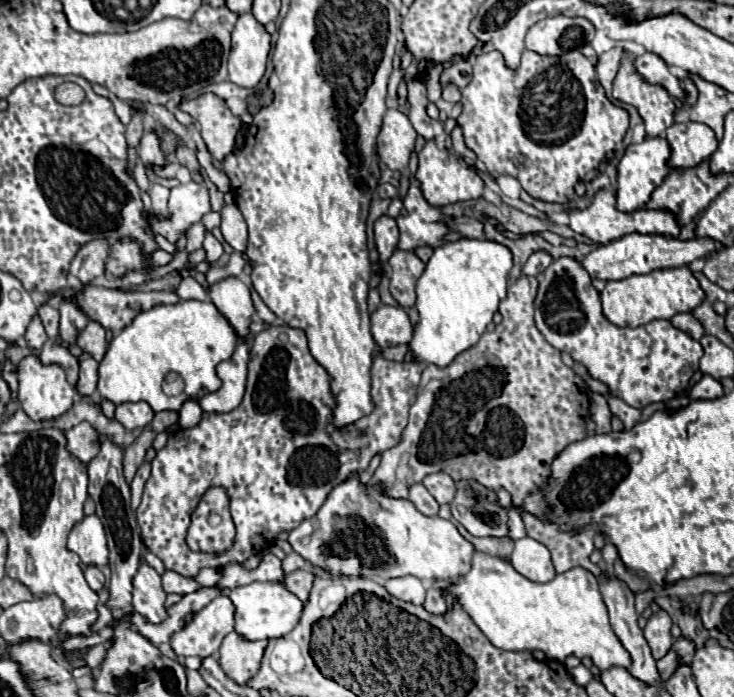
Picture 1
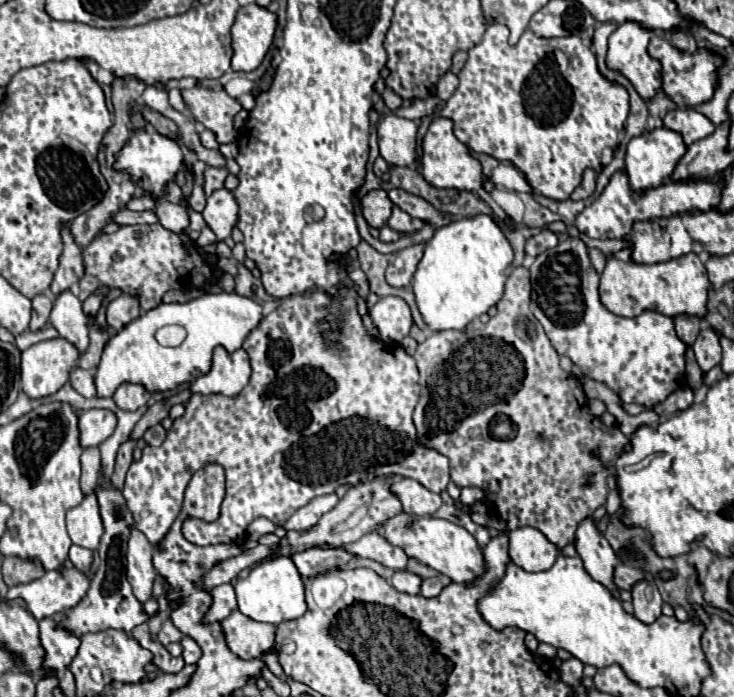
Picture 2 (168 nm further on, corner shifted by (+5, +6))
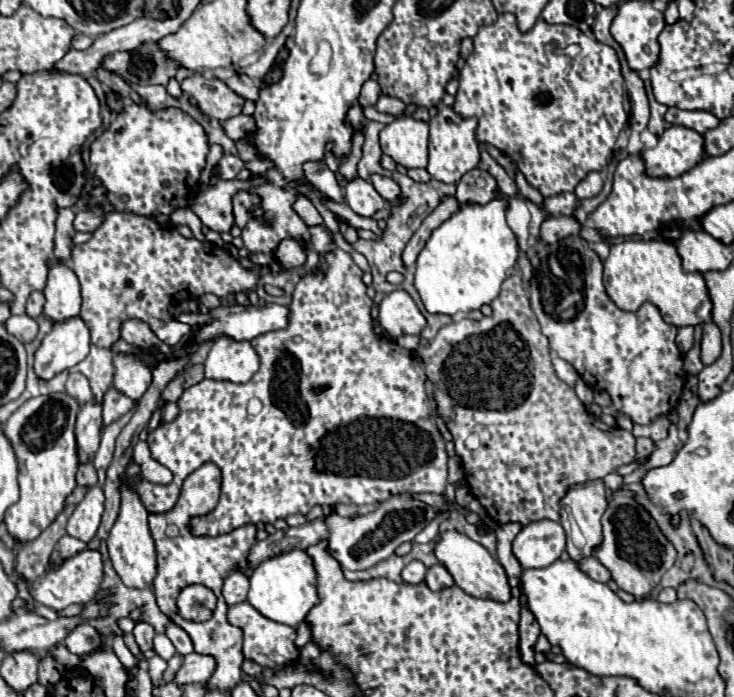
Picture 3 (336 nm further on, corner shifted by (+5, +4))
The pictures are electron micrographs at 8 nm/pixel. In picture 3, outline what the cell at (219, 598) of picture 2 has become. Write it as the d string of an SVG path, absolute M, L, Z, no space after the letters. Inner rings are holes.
M236 571L224 579L222 595L228 605L236 605L236 603L246 601L246 593L248 593L248 577L244 573Z

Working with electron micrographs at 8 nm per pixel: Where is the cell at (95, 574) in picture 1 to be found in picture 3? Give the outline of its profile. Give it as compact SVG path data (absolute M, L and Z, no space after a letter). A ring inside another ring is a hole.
M64 535L64 537L58 541L58 545L60 545L60 555L62 555L62 559L70 559L70 557L86 551L86 543L80 541L80 539L74 539L74 537L70 537L70 535Z

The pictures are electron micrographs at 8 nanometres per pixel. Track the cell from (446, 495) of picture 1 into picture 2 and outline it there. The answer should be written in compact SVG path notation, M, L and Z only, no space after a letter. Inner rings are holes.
M352 281L340 283L336 289L342 313L336 343L328 339L332 323L326 317L332 311L332 297L326 291L310 291L308 301L302 297L288 297L282 299L278 307L267 304L274 301L266 302L263 305L264 319L242 345L252 363L250 383L236 397L194 393L184 405L184 415L174 419L164 443L160 447L146 445L140 461L130 465L122 495L136 527L148 537L150 543L160 543L160 539L168 533L170 525L180 513L184 489L190 477L208 463L218 463L224 467L226 493L220 517L216 521L188 521L188 541L194 545L244 541L246 527L256 517L266 517L276 525L284 525L296 509L304 507L314 497L334 493L338 485L356 485L356 469L360 481L372 481L380 475L400 475L422 483L432 493L442 493L446 489L450 481L448 459L438 451L418 447L416 441L412 411L420 397L420 385L414 357L410 357L402 345L380 343L380 339L366 333L362 317L356 309L358 291Z

